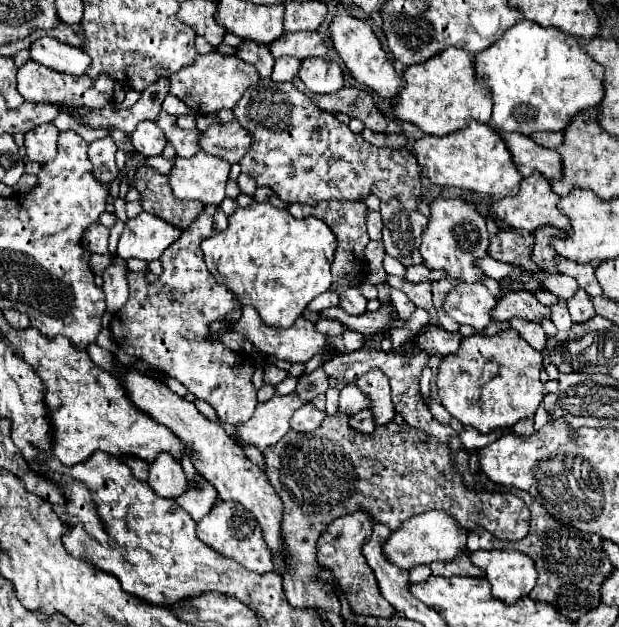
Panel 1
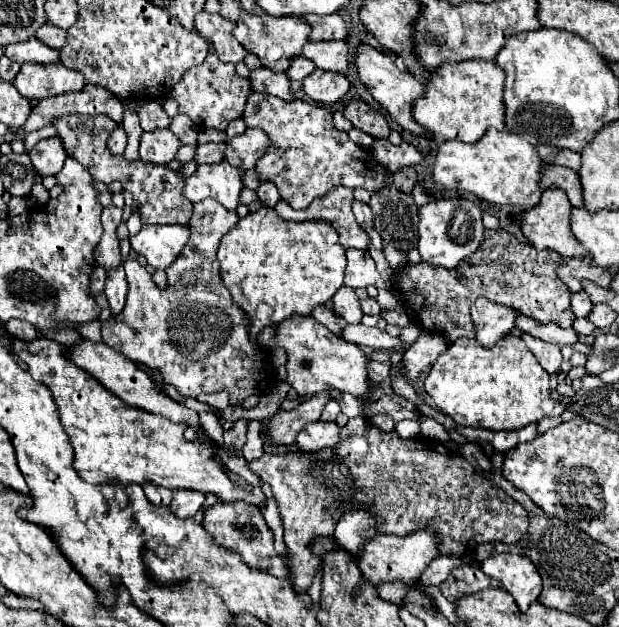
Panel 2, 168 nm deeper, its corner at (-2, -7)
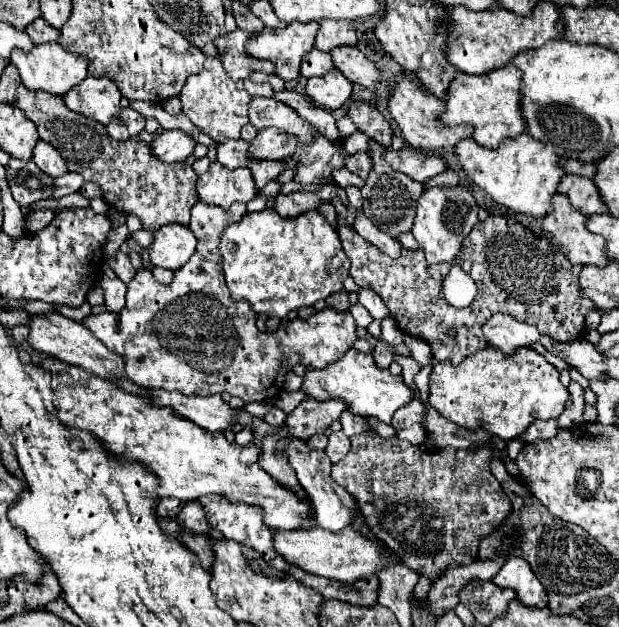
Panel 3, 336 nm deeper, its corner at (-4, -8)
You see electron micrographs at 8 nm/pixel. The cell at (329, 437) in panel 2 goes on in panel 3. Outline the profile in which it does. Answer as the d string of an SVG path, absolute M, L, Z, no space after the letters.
M333 432L333 434L329 436L329 444L327 444L325 452L327 452L327 456L331 458L331 462L335 464L335 462L339 462L339 460L345 458L345 454L349 452L349 448L351 448L349 438L347 438L343 432Z

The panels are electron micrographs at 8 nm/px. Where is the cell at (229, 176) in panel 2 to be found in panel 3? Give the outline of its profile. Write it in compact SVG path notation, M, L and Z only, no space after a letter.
M215 162L203 176L199 176L197 194L203 202L227 210L233 202L253 200L257 196L257 186L249 168L229 170Z

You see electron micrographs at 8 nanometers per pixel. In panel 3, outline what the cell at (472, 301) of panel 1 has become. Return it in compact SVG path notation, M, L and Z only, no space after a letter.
M505 314L491 316L483 326L483 332L487 342L505 354L511 354L517 348L529 348L531 344L539 342L537 328L519 320L511 320L511 316Z

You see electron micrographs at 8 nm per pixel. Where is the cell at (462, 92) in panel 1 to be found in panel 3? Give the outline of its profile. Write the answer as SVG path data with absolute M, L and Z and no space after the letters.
M507 64L505 68L497 68L479 76L459 72L449 86L445 100L447 112L443 114L441 120L445 124L473 124L475 126L473 140L485 148L497 148L503 140L515 138L527 130L519 106L521 78L523 72L513 64Z

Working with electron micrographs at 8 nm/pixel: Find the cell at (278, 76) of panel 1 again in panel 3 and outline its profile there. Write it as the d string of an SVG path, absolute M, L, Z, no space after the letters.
M313 48L305 60L301 62L301 76L303 78L311 78L311 76L323 76L329 70L333 70L333 58L329 52L321 52L317 48Z

